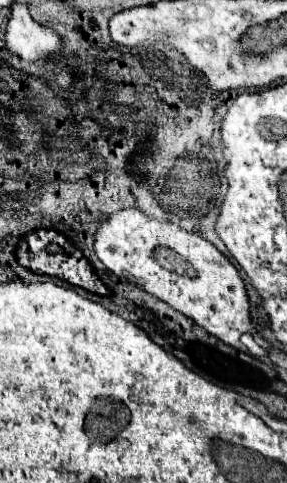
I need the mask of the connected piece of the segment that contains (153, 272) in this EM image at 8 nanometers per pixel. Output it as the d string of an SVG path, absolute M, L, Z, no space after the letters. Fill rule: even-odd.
M129 207L99 221L93 251L101 259L101 263L119 279L137 285L175 311L191 317L199 327L209 331L209 335L247 353L247 347L241 345L239 337L247 331L255 333L255 329L249 317L249 299L243 279L231 265L231 261L223 257L207 239L183 231L179 225L173 225L167 219L155 219L145 215L137 207ZM157 247L169 247L175 249L175 253L187 257L187 263L195 269L195 277L167 273L165 269L161 269L153 261L153 251Z

